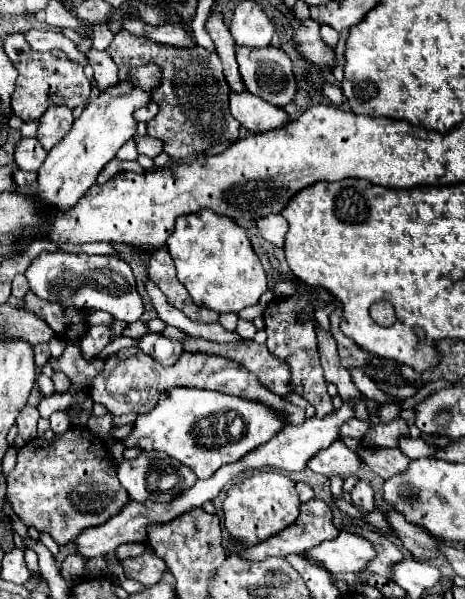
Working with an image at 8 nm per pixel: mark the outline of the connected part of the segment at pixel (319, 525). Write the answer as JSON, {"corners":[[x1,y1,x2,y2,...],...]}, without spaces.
{"corners":[[311,499,307,503,301,505,301,513,297,517,297,521,293,525,289,525,285,531,279,531,277,535,265,539,263,543,255,545,255,547,243,547,239,543,233,545,235,553,241,553,245,559,265,559,269,555,303,555,303,551,309,551,313,547,317,547,321,541,325,539,333,539,339,535,339,529,333,525,333,511,331,507,323,501,323,499]]}

